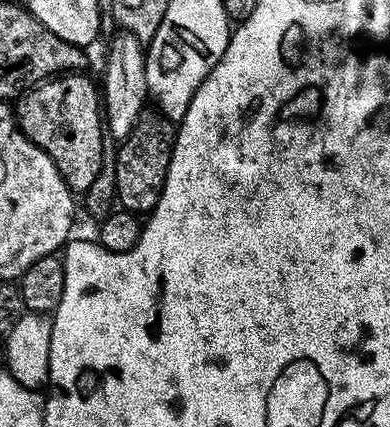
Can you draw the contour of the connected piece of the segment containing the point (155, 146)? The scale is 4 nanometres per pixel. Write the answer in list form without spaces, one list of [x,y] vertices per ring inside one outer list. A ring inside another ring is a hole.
[[[144,110],[140,113],[133,129],[122,140],[116,153],[116,200],[121,209],[133,214],[147,214],[156,207],[156,200],[160,197],[170,166],[172,145],[176,142],[173,121],[159,110],[151,111]]]

